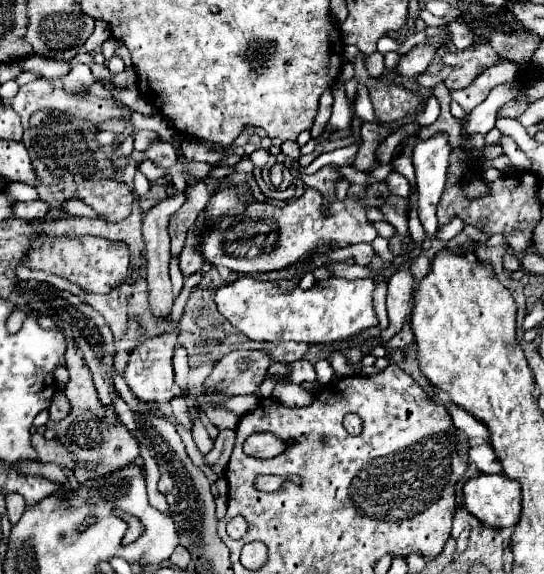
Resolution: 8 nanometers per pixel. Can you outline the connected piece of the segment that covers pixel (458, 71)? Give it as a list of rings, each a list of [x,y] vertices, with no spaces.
[[[471,43],[465,49],[459,49],[455,53],[445,51],[441,57],[443,65],[453,67],[453,73],[445,79],[445,85],[449,89],[463,89],[475,81],[475,77],[493,67],[499,57],[487,43]]]

